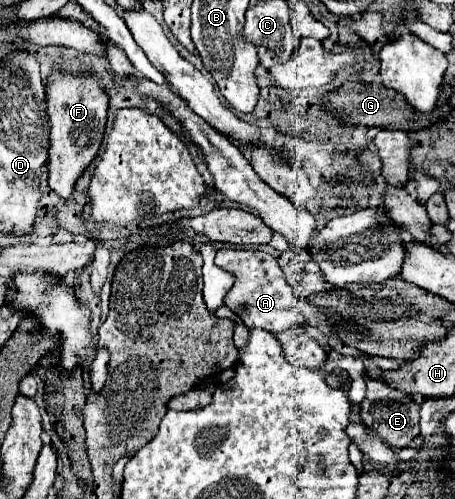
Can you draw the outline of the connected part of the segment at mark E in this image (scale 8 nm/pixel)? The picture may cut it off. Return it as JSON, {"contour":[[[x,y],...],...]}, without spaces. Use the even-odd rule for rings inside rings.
{"contour":[[[367,374],[363,378],[367,384],[367,394],[365,394],[363,402],[359,404],[361,406],[361,422],[365,426],[369,426],[369,430],[373,434],[383,438],[389,446],[407,448],[419,436],[419,404],[411,396],[403,394],[401,390],[395,390],[389,384],[385,384],[383,380],[375,380]]]}

